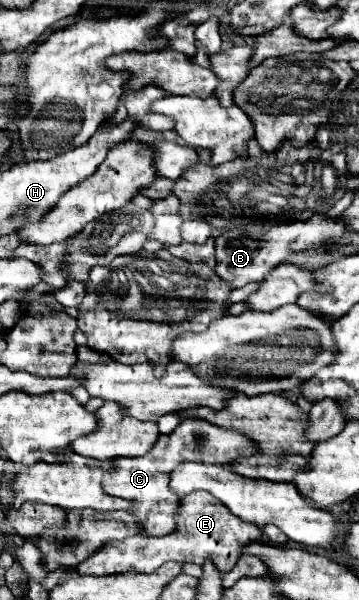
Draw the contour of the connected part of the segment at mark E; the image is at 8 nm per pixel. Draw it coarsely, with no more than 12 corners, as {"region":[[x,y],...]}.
{"region":[[212,494],[182,498],[178,528],[162,538],[110,540],[80,574],[154,572],[168,560],[220,572],[260,526]]}

